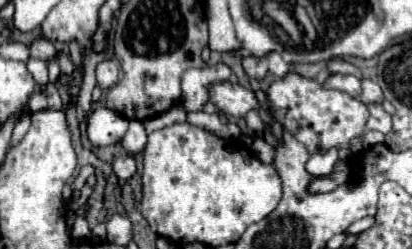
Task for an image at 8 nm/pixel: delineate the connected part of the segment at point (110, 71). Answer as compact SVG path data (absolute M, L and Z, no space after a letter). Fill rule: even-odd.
M111 56L97 66L97 84L99 84L101 90L107 90L117 80L119 80L119 60Z

